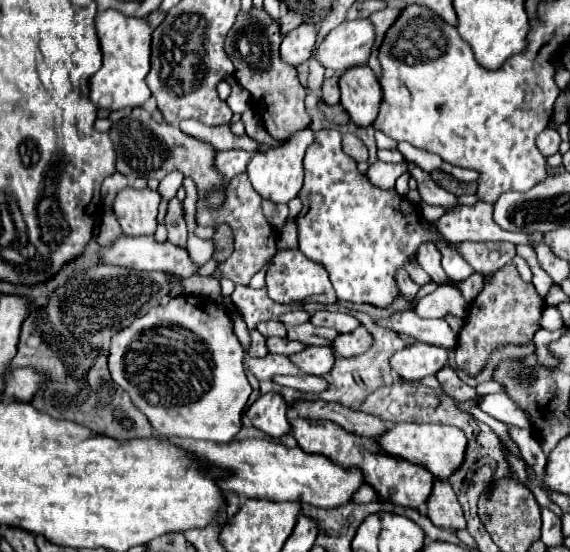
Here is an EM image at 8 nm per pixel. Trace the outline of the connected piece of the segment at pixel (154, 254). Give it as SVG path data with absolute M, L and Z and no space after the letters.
M118 236L110 246L102 246L100 252L100 262L102 264L112 264L112 266L128 266L134 270L160 270L160 272L168 272L174 276L194 276L198 274L200 266L190 258L188 250L182 246L174 246L172 242L158 242L154 236Z

